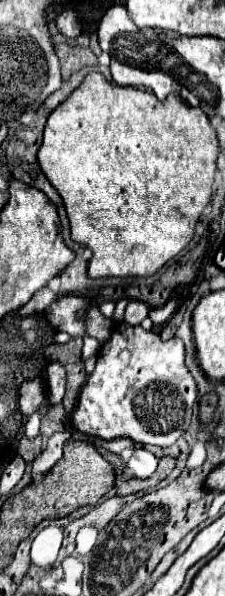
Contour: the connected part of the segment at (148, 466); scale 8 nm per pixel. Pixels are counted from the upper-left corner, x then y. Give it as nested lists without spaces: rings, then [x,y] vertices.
[[[135,448],[135,454],[127,462],[127,466],[137,478],[149,478],[157,468],[157,456],[145,448]]]

